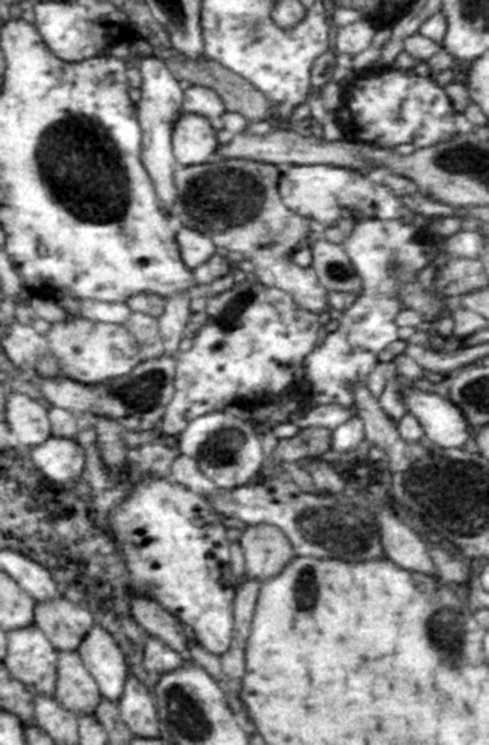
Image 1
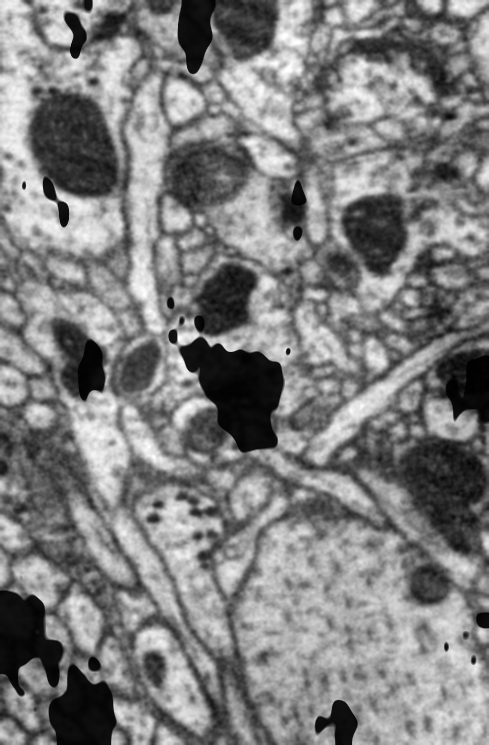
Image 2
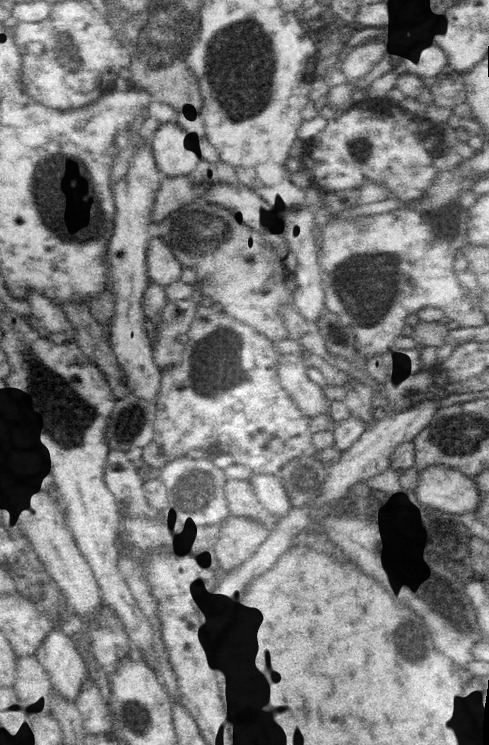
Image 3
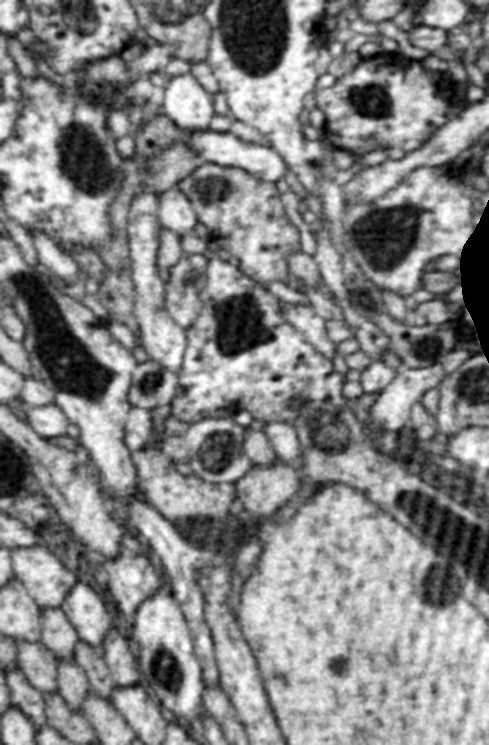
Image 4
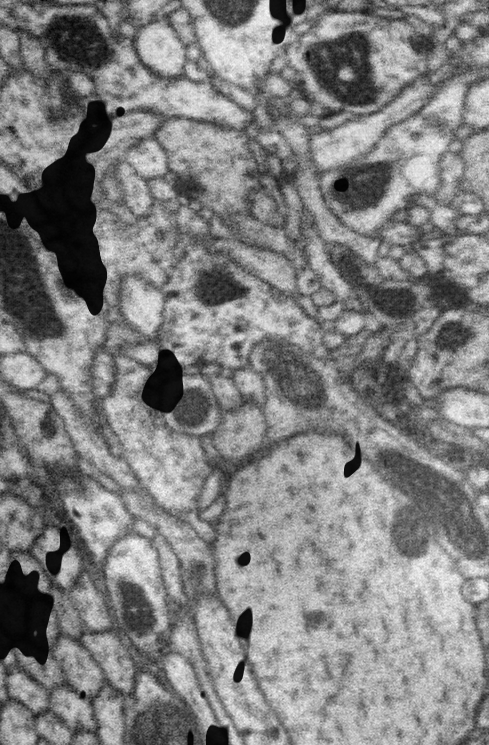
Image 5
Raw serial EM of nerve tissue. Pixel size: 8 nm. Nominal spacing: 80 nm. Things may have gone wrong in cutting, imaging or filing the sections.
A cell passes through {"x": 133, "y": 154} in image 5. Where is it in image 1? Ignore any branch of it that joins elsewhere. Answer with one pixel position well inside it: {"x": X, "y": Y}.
{"x": 196, "y": 250}

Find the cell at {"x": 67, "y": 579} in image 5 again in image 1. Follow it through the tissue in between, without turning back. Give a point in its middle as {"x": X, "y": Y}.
{"x": 100, "y": 651}

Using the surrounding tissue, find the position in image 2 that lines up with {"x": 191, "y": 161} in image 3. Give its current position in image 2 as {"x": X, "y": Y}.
{"x": 198, "y": 102}

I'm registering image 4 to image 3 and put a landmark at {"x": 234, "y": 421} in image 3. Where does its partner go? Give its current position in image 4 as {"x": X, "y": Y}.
{"x": 257, "y": 380}

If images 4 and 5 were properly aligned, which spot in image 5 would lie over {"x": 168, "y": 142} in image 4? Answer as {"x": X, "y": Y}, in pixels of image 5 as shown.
{"x": 143, "y": 97}

